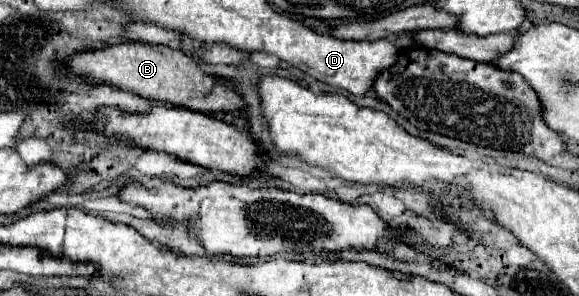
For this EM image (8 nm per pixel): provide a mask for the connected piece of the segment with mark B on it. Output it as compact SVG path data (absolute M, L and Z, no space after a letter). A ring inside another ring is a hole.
M122 42L116 46L106 46L102 50L88 50L78 52L70 60L72 70L78 74L90 74L96 80L108 82L114 88L136 92L144 98L172 104L172 106L184 106L196 112L206 114L230 114L230 112L242 112L246 110L244 98L226 86L224 80L216 78L214 74L208 74L200 68L200 62L182 52L174 50L170 46L154 46L144 42Z

